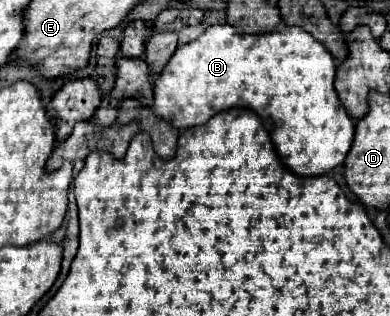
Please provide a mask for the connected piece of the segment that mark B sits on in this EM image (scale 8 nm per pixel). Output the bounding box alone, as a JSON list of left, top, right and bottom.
[152,26,354,176]

